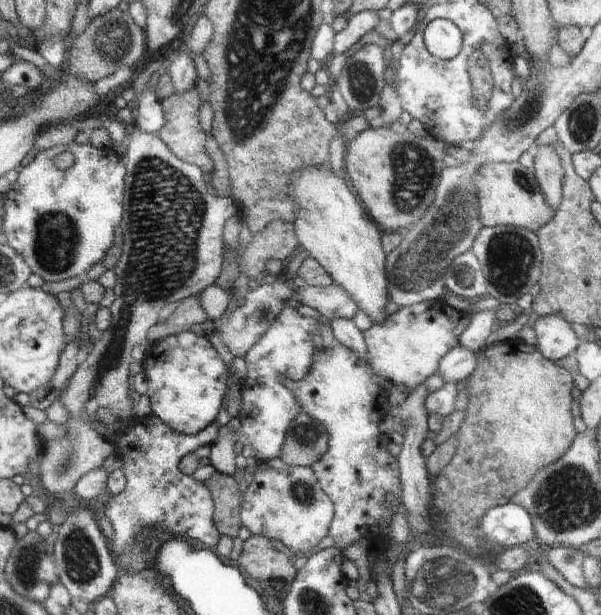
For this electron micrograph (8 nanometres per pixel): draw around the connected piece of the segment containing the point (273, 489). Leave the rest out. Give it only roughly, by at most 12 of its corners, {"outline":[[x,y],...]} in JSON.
{"outline":[[260,462],[242,525],[291,551],[327,535],[333,499],[310,467]]}

